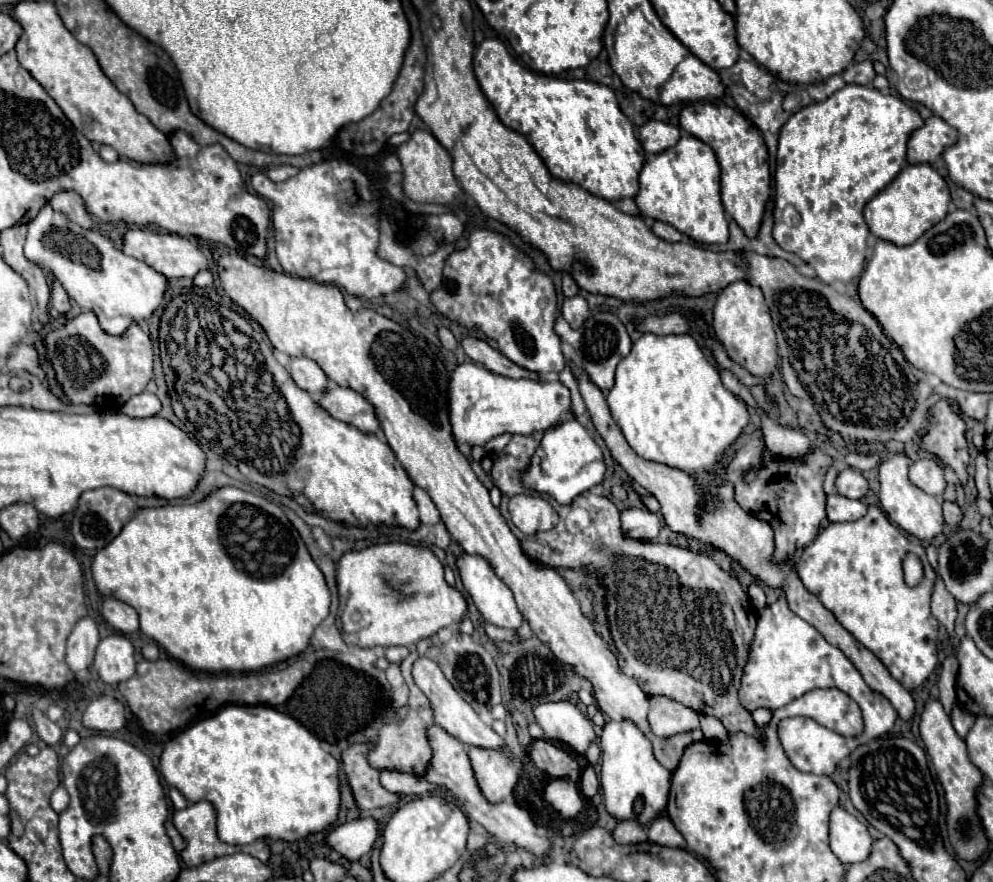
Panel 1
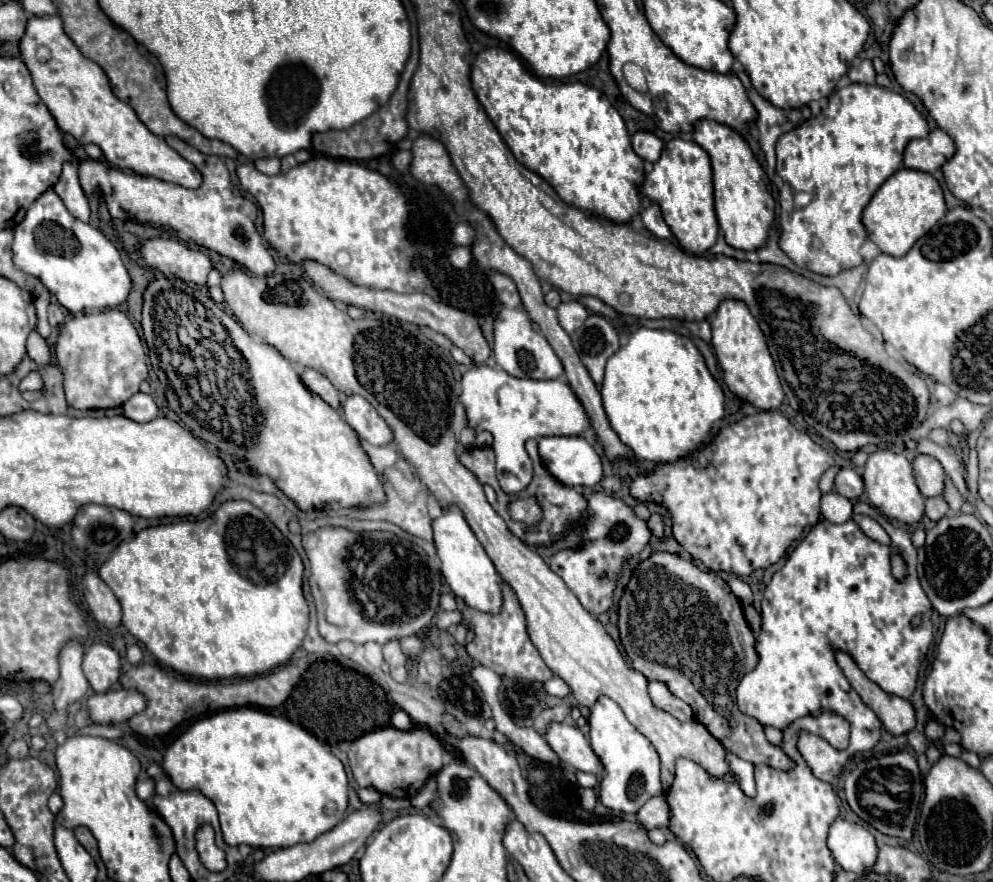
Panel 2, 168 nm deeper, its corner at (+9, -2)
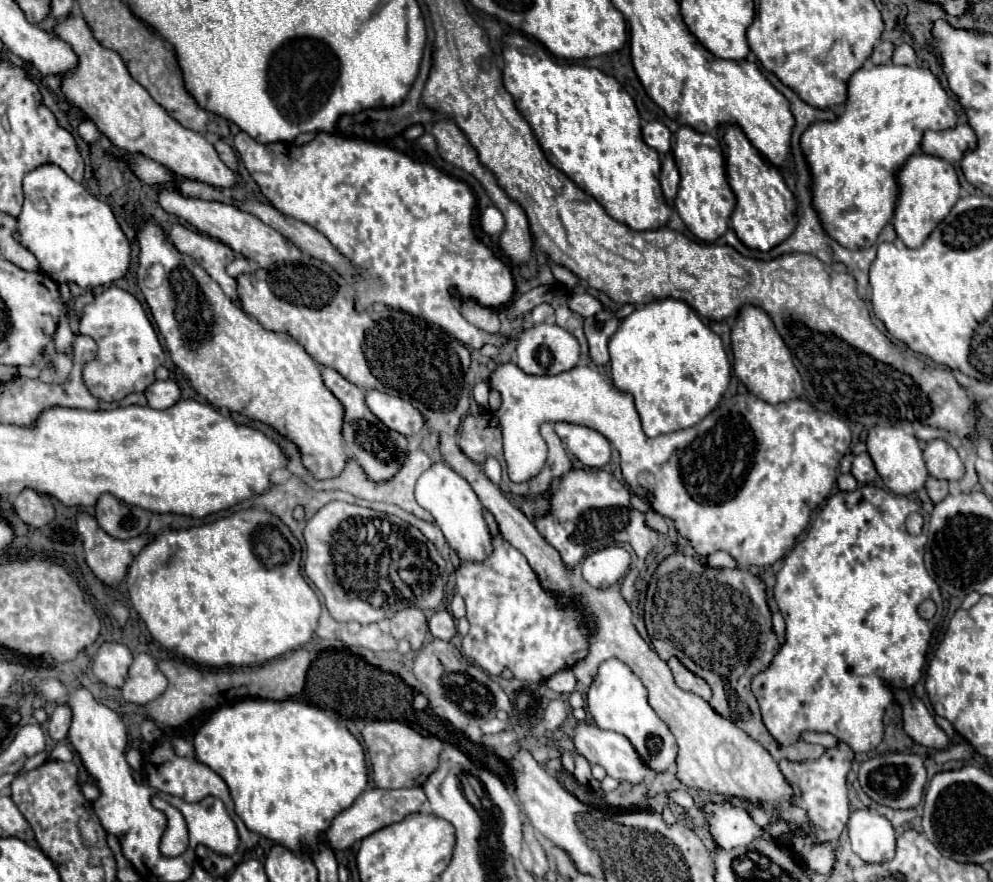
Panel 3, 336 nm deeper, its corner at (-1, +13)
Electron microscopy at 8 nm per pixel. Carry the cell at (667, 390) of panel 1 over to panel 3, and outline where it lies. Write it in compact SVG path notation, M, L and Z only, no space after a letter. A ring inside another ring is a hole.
M677 299L653 301L645 307L635 309L619 323L617 333L609 341L609 353L613 385L615 389L633 397L647 437L687 429L699 423L707 413L717 407L731 379L731 365L719 335L713 333L687 303Z

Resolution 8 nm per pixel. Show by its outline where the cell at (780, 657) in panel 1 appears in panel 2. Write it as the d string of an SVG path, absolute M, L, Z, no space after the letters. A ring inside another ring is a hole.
M857 502L853 512L867 514L881 522L891 538L891 546L867 538L853 520L843 524L819 520L789 554L785 566L773 574L765 590L761 602L763 626L757 634L759 664L753 672L745 674L737 686L739 710L753 716L761 726L785 730L795 718L807 714L833 712L843 716L851 722L849 756L867 752L879 742L881 722L851 688L835 660L835 650L851 654L873 682L877 676L907 676L909 698L915 692L919 664L933 638L931 602L915 572L917 548L911 542L909 528L897 524L895 530L891 520L867 502ZM893 548L901 550L907 562L909 572L901 580L891 574ZM821 588L831 588L831 592ZM915 614L923 616L919 628L911 628Z

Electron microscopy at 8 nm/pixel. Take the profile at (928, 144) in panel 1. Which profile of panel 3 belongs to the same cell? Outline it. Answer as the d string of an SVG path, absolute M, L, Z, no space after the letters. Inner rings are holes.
M955 125L953 129L945 131L931 131L923 133L921 149L927 155L941 157L945 161L959 161L967 149L975 147L977 139L969 125Z

